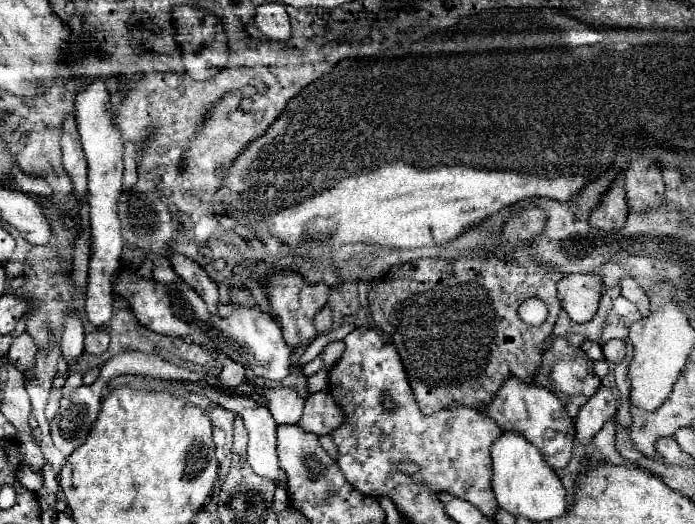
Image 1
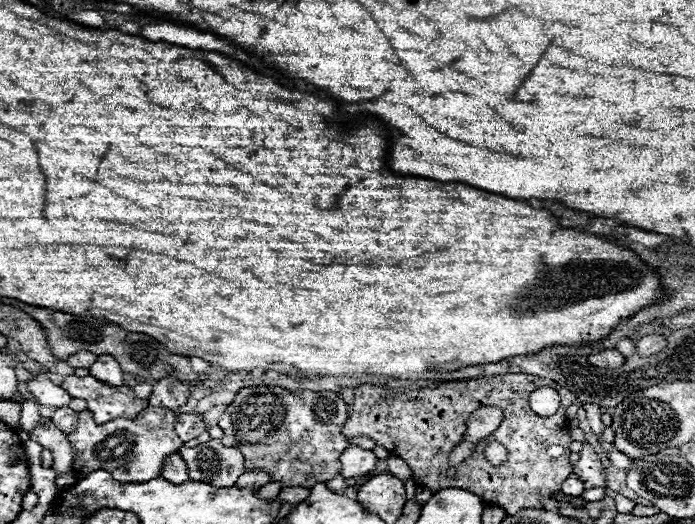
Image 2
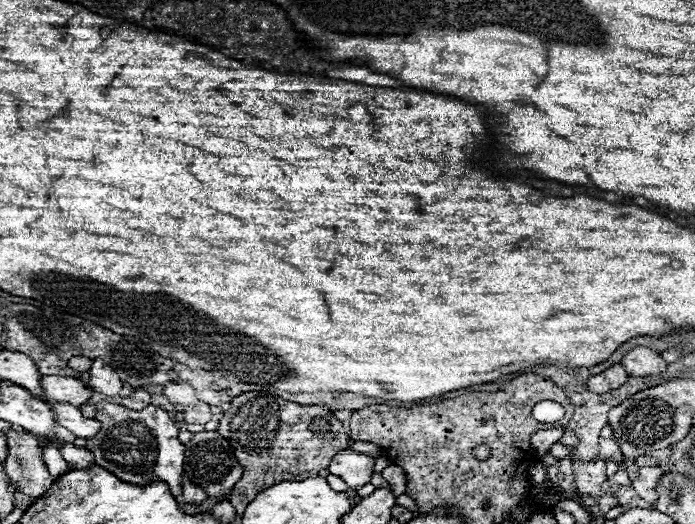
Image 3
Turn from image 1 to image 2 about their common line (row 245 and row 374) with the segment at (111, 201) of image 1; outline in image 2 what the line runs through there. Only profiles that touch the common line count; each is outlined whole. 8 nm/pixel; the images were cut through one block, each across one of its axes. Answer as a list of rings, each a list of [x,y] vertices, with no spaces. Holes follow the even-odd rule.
[[[98,356],[98,360],[90,366],[90,374],[96,380],[110,384],[110,386],[122,386],[124,384],[124,380],[122,380],[124,374],[112,356]]]

